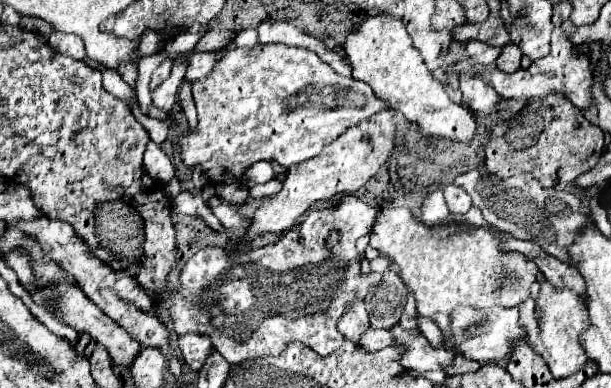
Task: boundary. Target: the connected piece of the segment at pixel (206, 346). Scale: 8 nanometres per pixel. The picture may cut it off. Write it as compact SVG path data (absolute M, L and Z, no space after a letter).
M187 333L179 337L179 349L183 355L183 361L193 369L199 371L199 367L203 367L207 355L211 355L213 347L211 347L211 339L197 335L197 333Z

